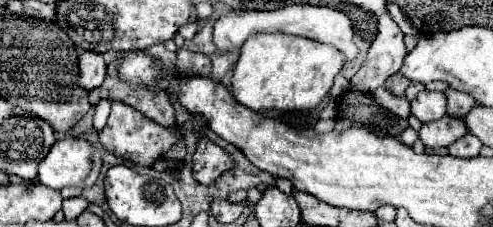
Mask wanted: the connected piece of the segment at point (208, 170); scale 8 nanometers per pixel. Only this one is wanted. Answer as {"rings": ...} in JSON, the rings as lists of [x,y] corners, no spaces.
{"rings":[[[201,134],[197,142],[197,152],[193,154],[193,178],[199,184],[215,184],[215,180],[233,168],[231,154],[211,142],[207,136]]]}

